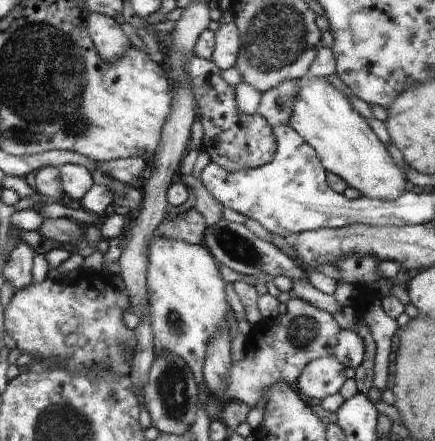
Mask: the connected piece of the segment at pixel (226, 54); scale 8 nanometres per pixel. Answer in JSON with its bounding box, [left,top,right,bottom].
[212,22,239,71]

